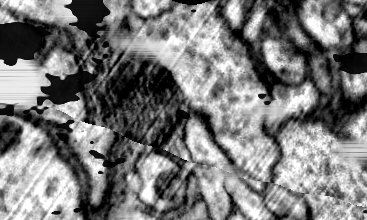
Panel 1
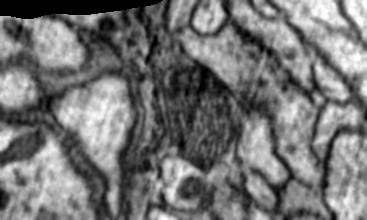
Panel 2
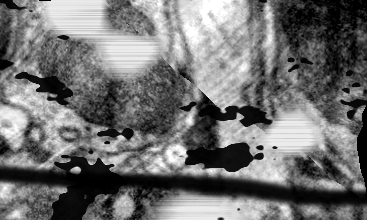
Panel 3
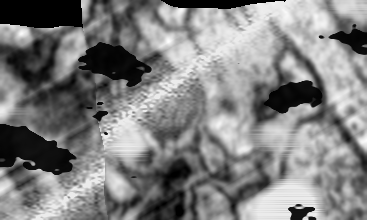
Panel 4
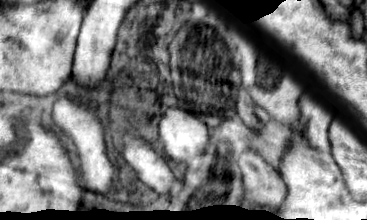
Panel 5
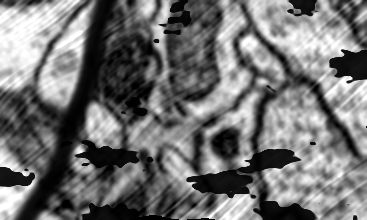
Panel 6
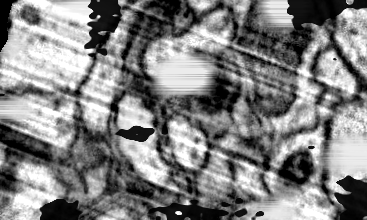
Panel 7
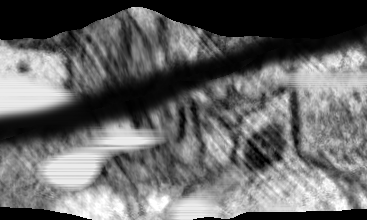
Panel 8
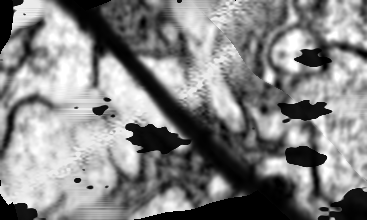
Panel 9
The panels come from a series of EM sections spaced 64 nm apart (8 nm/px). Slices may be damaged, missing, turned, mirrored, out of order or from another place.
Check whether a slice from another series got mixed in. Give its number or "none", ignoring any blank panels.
3

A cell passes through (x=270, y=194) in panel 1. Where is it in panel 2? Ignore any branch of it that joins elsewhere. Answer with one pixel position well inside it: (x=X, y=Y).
(x=296, y=197)

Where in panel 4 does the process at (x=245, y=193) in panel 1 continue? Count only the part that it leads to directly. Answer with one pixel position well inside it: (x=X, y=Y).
(x=214, y=158)

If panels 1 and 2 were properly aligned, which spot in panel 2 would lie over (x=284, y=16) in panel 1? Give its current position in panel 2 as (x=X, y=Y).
(x=342, y=31)

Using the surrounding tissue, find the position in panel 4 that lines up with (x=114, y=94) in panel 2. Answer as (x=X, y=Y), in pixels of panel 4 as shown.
(x=73, y=106)

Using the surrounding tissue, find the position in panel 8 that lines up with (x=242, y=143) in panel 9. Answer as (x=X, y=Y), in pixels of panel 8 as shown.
(x=220, y=97)

